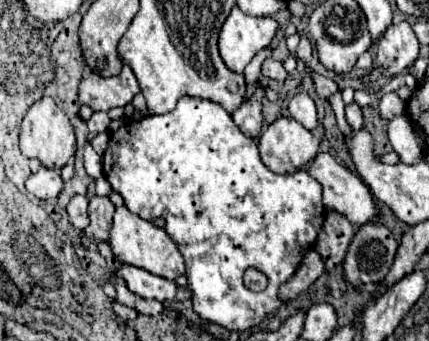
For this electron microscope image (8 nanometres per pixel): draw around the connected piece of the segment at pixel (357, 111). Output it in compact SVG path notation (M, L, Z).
M348 104L345 106L345 118L354 130L359 130L364 126L364 114L358 104Z

